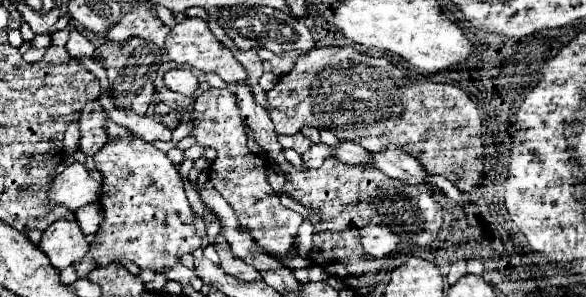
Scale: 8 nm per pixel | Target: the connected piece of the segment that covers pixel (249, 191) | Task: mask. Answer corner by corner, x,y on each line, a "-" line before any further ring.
209,88
195,100
193,118
199,126
193,130
197,144
217,150
217,158
209,168
209,180
219,190
219,194
227,200
233,212
239,218
239,224
247,228
253,240
265,248
265,252
285,266
287,252
293,248
297,240
299,226
303,224
303,216
285,208
267,182
267,166
269,162
261,156
253,154
247,147
247,135
242,126
237,100
227,88

